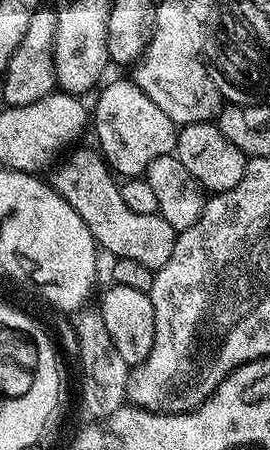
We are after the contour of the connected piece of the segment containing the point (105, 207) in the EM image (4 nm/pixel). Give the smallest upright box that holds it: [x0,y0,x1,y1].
[52,151,176,269]

